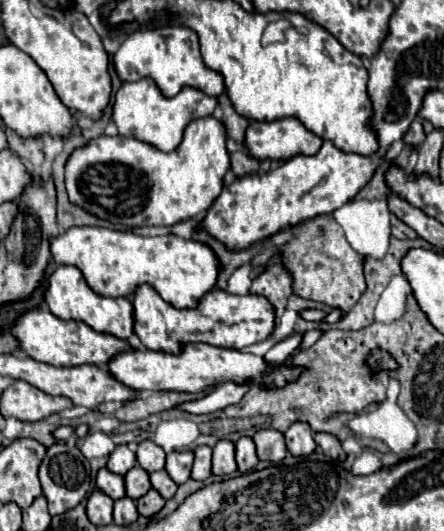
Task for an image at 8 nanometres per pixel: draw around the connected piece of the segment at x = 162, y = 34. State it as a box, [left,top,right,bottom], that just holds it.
[114,25,224,97]

